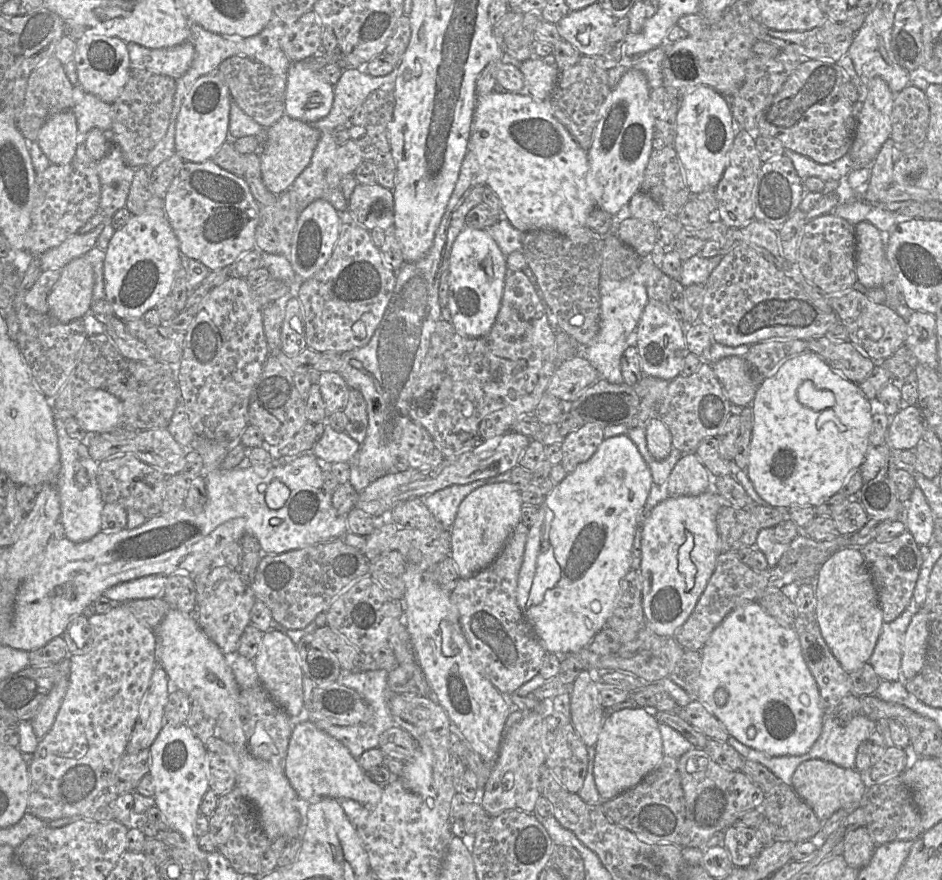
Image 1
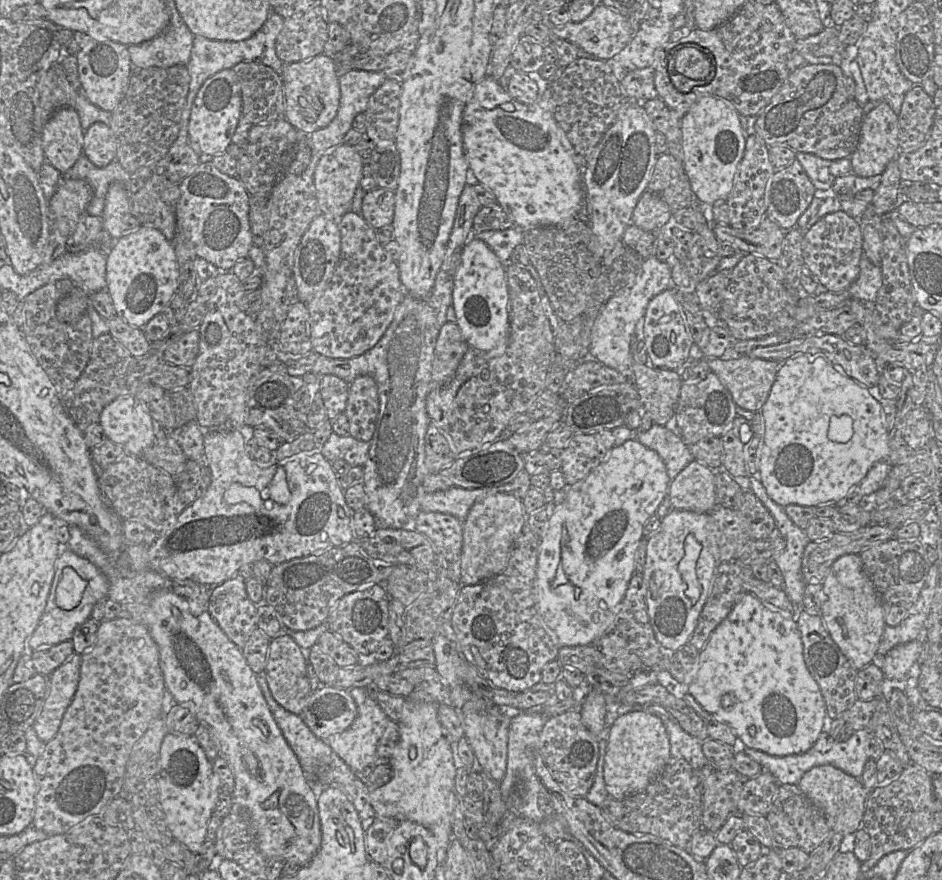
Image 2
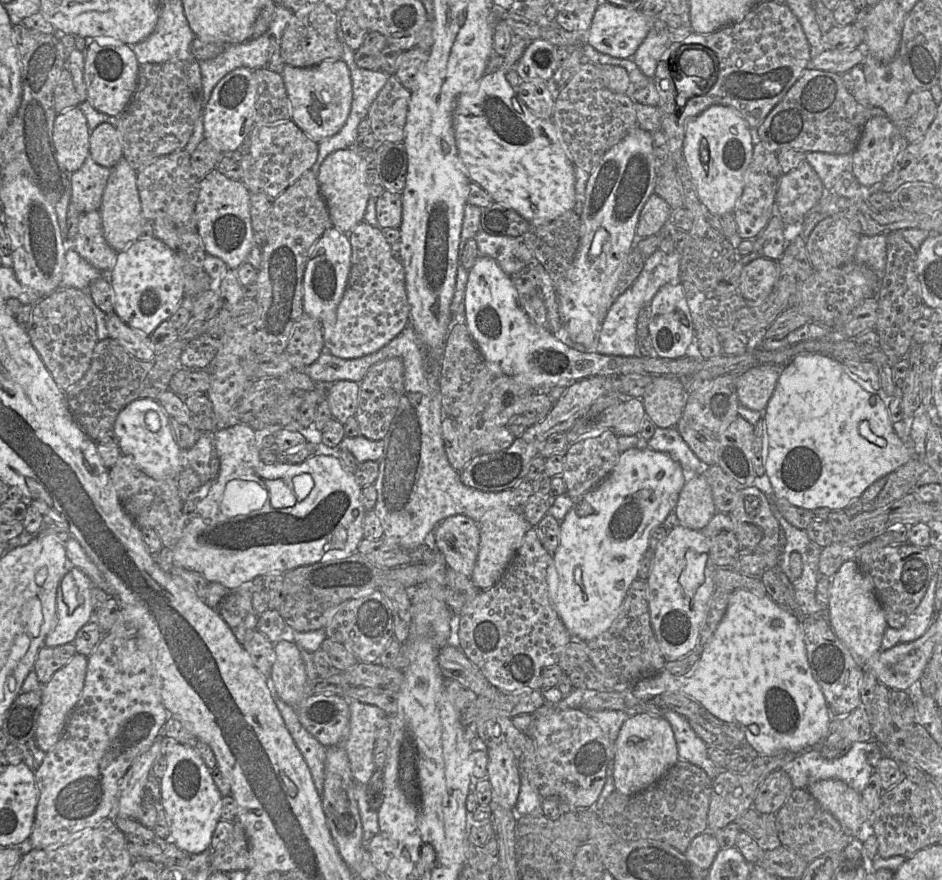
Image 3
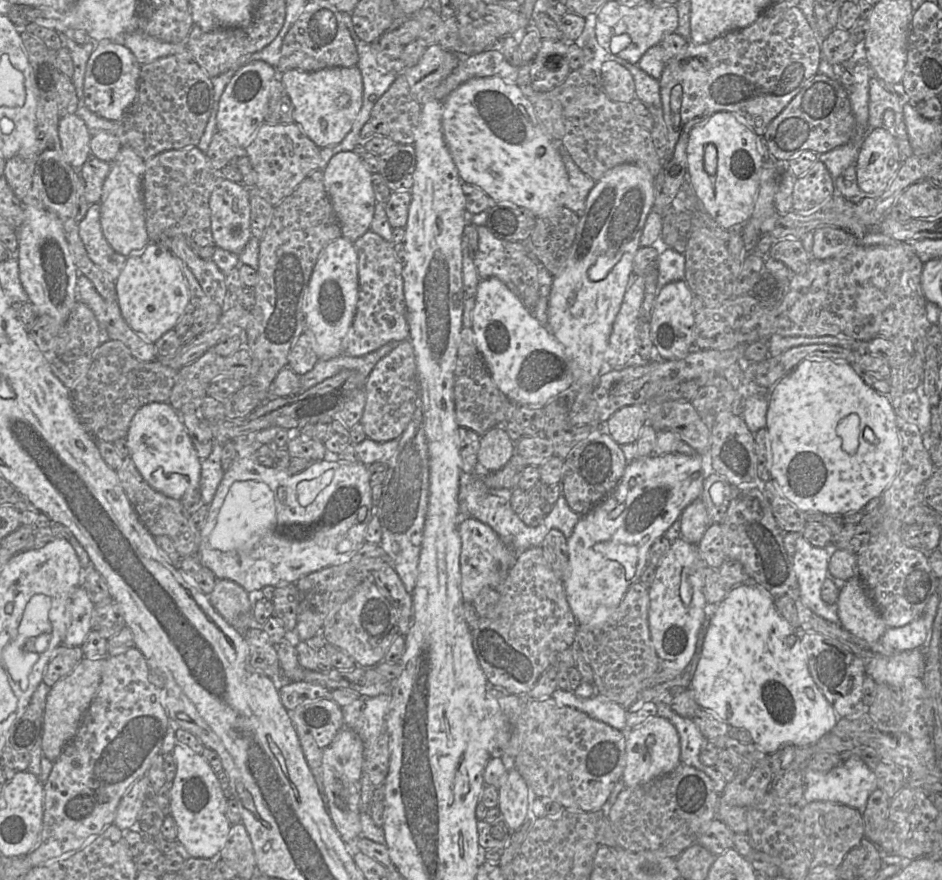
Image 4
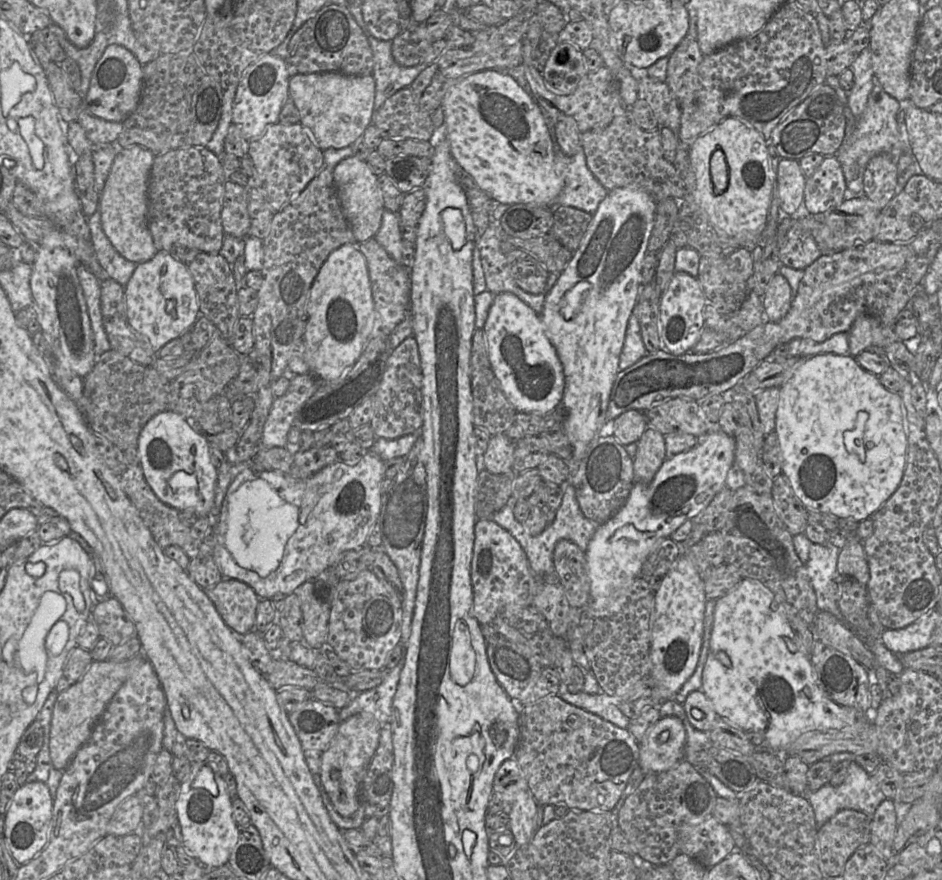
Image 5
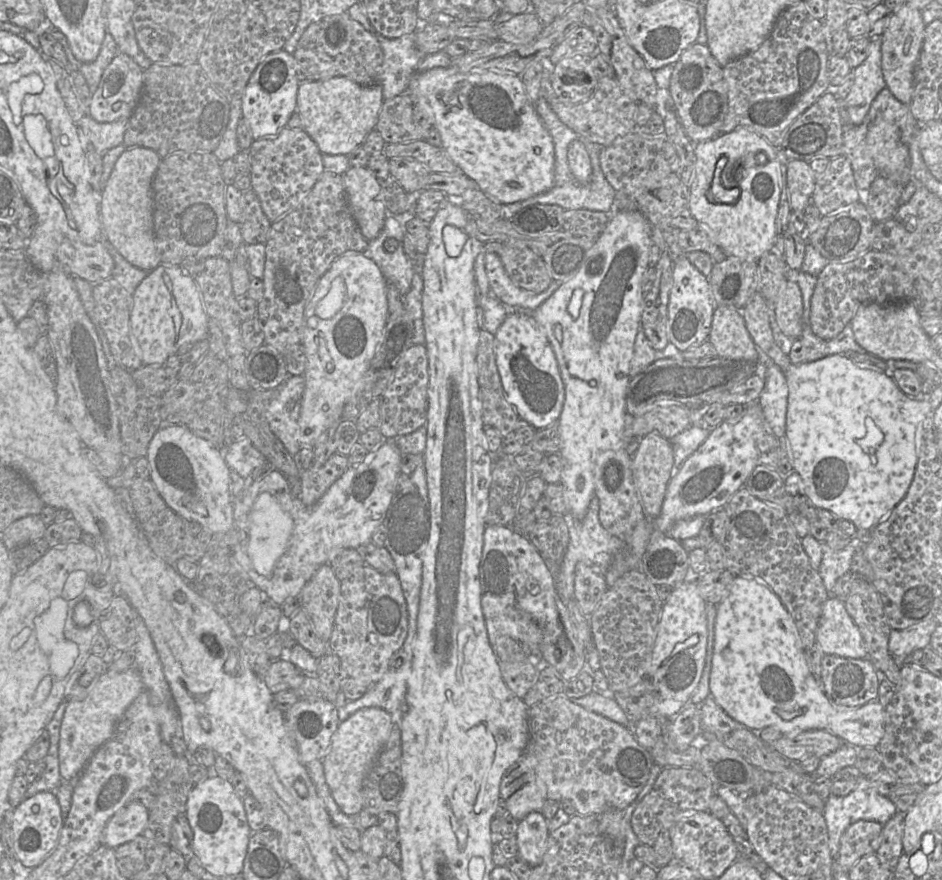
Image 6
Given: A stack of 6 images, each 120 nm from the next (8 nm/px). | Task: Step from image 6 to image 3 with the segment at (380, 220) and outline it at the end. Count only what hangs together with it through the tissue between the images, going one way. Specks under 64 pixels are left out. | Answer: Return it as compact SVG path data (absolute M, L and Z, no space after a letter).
M341 149L329 154L322 162L317 179L326 202L332 225L343 233L350 233L364 215L369 198L367 166L365 161L351 149Z

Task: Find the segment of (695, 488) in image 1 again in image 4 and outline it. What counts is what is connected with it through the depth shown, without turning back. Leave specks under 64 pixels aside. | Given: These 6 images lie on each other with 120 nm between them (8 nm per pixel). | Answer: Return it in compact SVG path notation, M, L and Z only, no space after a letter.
M701 497L690 503L679 517L681 537L690 544L698 544L711 524Z

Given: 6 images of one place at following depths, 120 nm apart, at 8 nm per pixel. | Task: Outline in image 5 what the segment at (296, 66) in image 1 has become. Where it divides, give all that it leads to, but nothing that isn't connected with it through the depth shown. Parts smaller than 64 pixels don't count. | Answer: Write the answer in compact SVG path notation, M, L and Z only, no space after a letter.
M338 72L296 74L290 77L289 94L300 113L300 124L322 150L352 145L372 123L375 99L372 75L352 76Z

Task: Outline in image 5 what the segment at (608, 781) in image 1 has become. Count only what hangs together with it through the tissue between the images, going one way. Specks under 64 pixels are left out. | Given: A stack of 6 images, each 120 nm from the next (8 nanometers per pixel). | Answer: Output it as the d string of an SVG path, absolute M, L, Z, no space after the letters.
M675 716L661 717L639 742L639 767L647 773L666 771L684 759L686 730Z

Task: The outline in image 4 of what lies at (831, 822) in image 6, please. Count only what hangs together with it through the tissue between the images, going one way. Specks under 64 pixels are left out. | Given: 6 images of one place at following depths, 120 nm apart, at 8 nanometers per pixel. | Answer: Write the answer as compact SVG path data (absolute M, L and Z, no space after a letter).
M853 754L841 765L828 772L811 769L807 764L802 768L804 781L803 803L813 801L829 801L853 807L863 813L870 794L878 787L874 772Z

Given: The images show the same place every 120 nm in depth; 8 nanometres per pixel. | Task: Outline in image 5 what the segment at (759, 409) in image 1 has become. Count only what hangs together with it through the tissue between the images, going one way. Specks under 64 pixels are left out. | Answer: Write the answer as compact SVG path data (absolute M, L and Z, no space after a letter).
M818 354L806 358L780 387L774 432L778 436L780 445L782 475L787 477L795 495L807 509L822 514L831 514L838 518L854 519L860 523L867 518L873 518L873 515L896 491L903 478L906 465L907 438L900 395L883 387L879 381L879 376L864 370L857 363L856 358L851 355Z

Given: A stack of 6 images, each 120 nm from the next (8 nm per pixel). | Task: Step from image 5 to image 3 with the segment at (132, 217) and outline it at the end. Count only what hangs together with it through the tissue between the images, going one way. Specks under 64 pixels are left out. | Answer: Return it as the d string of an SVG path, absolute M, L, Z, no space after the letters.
M122 157L112 168L102 196L99 208L102 229L106 241L116 252L125 250L131 243L140 239L143 216L136 179L137 170Z

